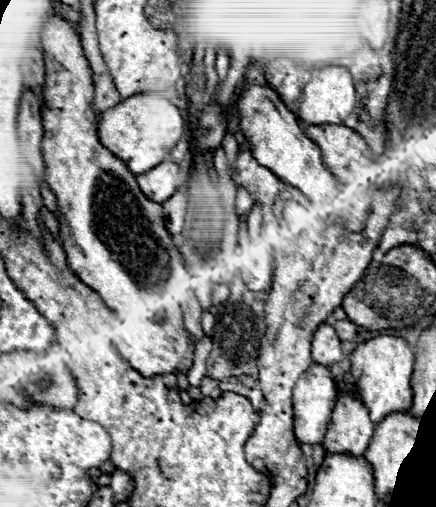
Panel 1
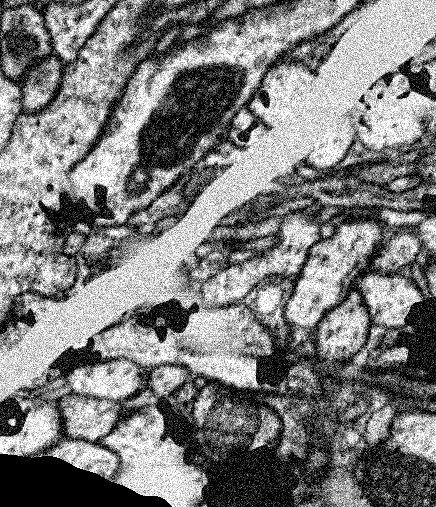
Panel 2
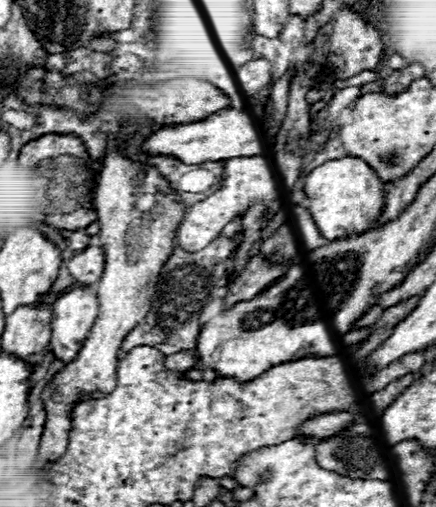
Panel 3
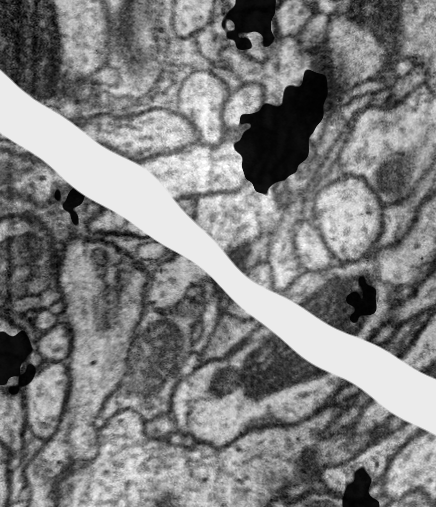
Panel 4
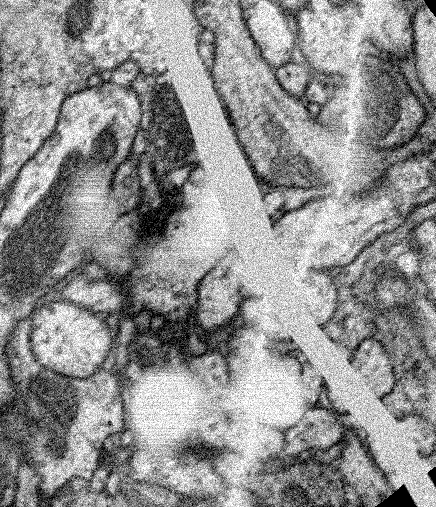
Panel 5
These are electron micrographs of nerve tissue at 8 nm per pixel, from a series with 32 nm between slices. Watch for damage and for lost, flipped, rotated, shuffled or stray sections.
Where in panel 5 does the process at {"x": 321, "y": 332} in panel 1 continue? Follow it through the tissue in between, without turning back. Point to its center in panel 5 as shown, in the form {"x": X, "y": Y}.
{"x": 292, "y": 76}

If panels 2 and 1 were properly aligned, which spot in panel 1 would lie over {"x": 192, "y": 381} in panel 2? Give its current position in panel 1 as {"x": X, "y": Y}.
{"x": 337, "y": 323}

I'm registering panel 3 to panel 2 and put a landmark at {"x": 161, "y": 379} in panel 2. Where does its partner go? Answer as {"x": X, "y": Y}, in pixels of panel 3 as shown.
{"x": 89, "y": 269}

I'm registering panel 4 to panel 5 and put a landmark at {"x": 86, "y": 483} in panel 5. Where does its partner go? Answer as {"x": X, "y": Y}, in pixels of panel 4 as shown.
{"x": 431, "y": 82}

